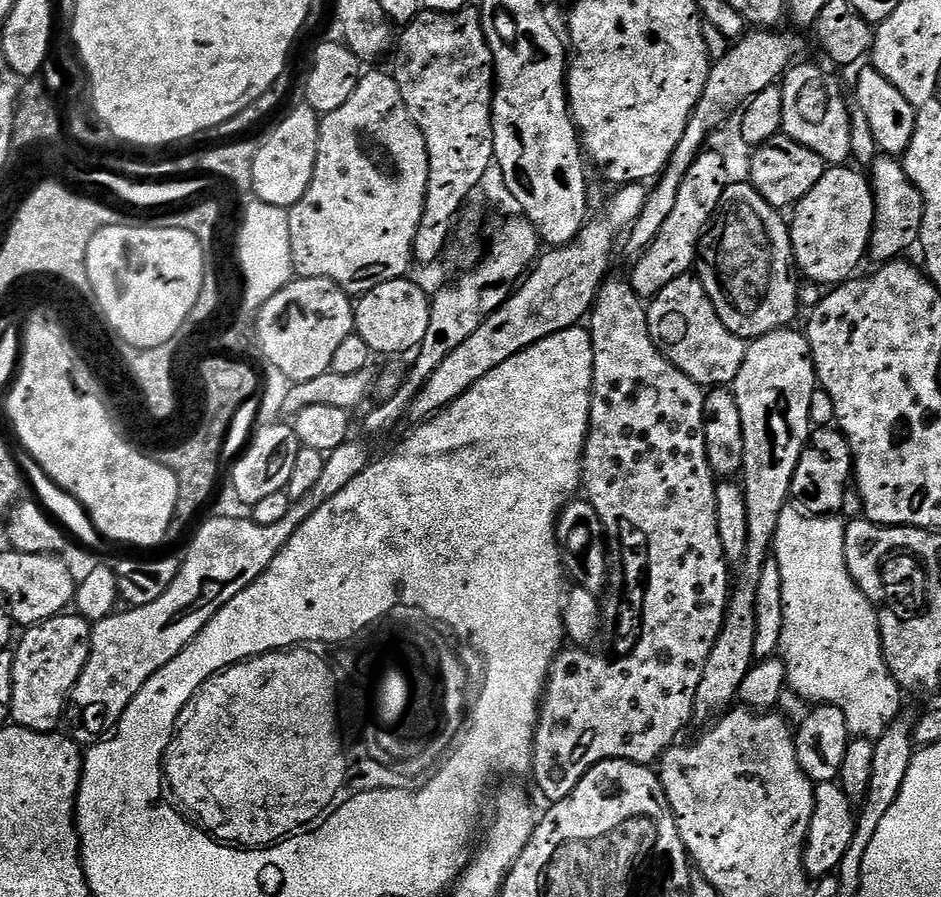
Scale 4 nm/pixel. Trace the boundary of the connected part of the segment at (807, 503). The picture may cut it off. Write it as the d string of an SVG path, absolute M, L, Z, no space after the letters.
M836 428L815 429L795 468L791 497L807 515L833 515L840 510L842 488L847 482L849 485L852 471L852 451L847 437Z

